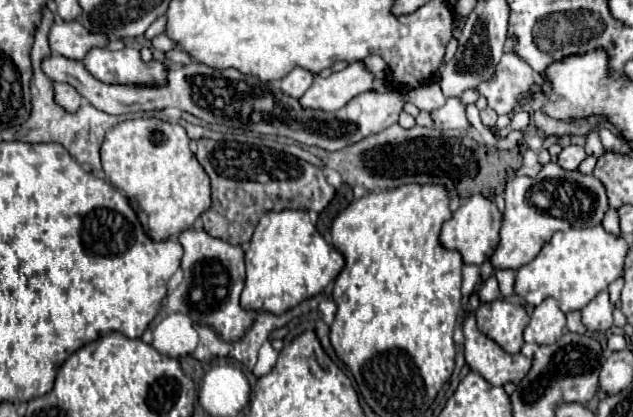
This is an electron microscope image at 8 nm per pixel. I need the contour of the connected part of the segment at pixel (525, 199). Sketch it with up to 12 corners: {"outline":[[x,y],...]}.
{"outline":[[548,163],[506,183],[496,269],[530,263],[556,231],[600,225],[594,175]]}

